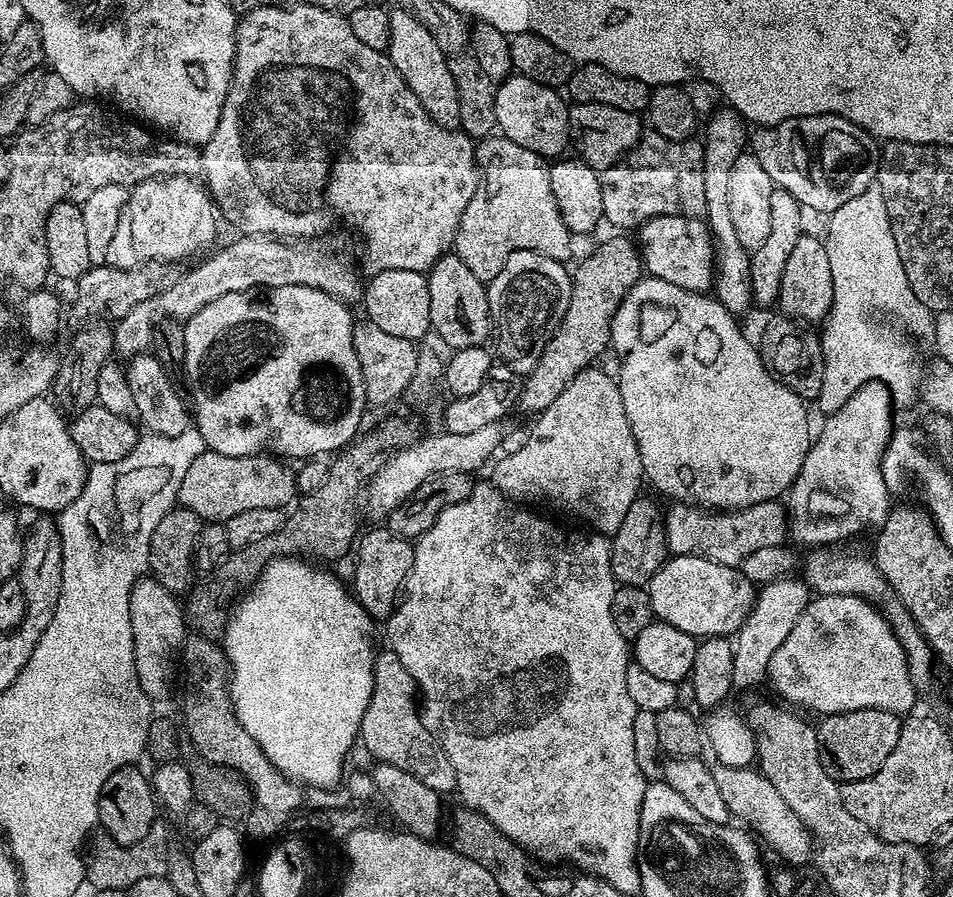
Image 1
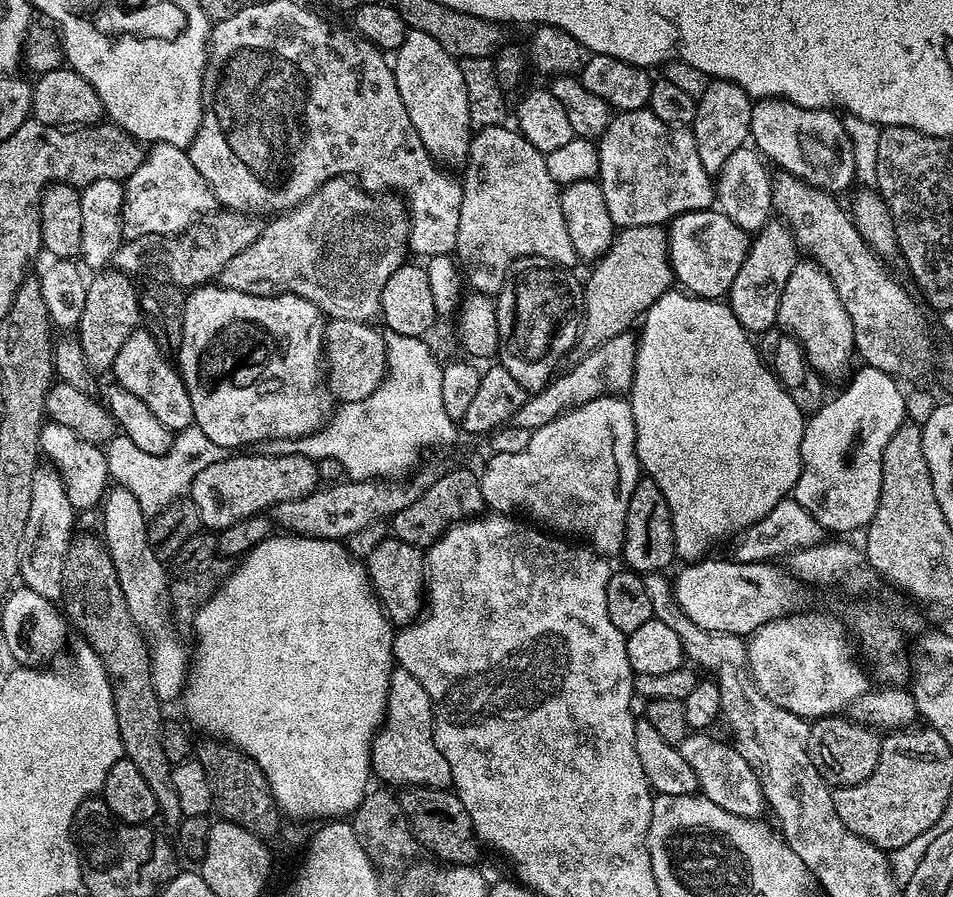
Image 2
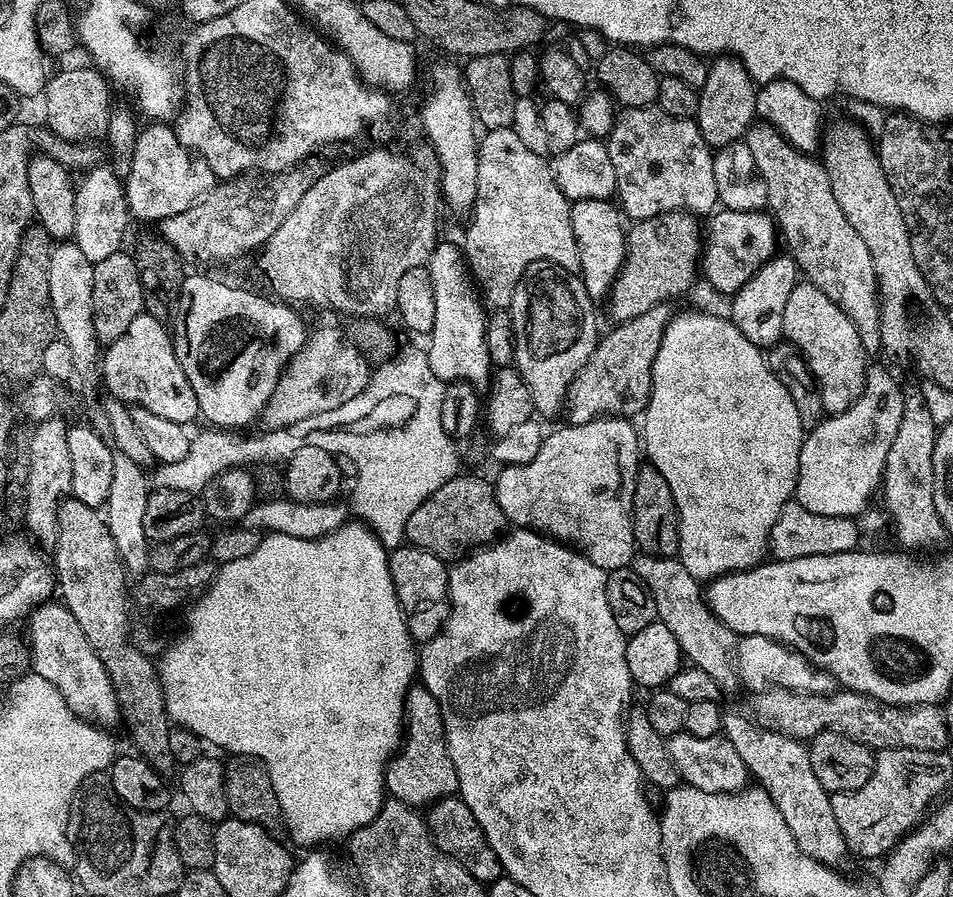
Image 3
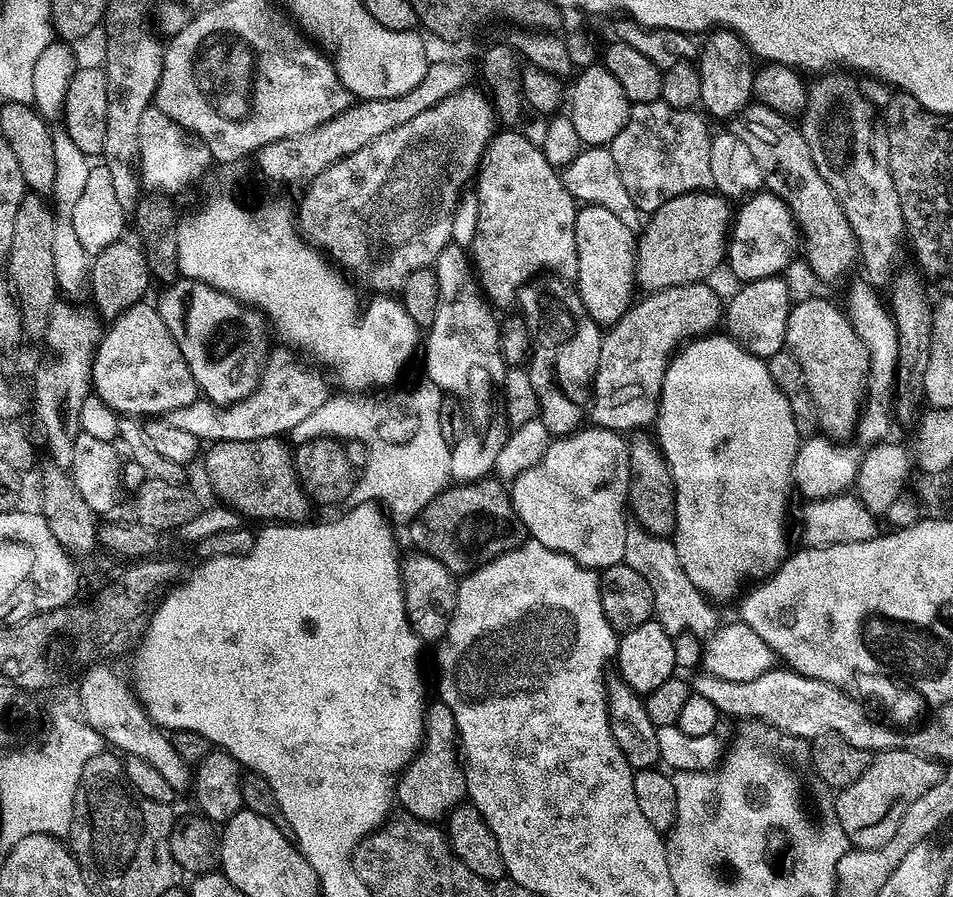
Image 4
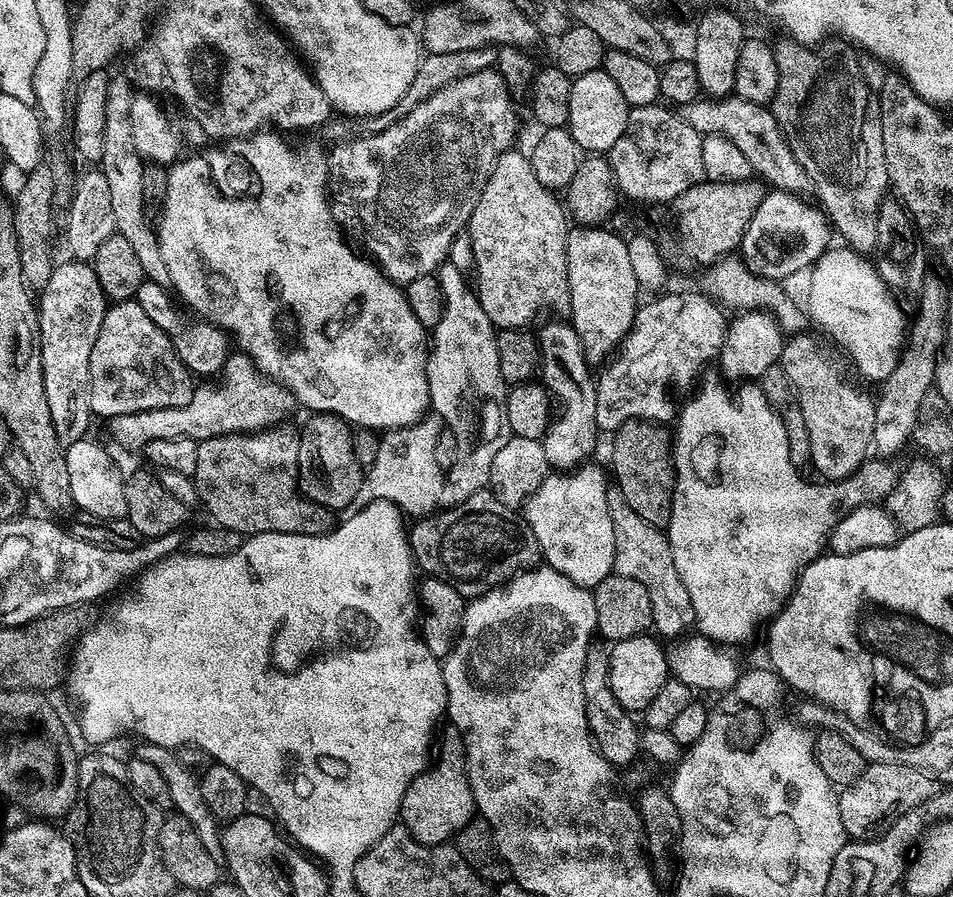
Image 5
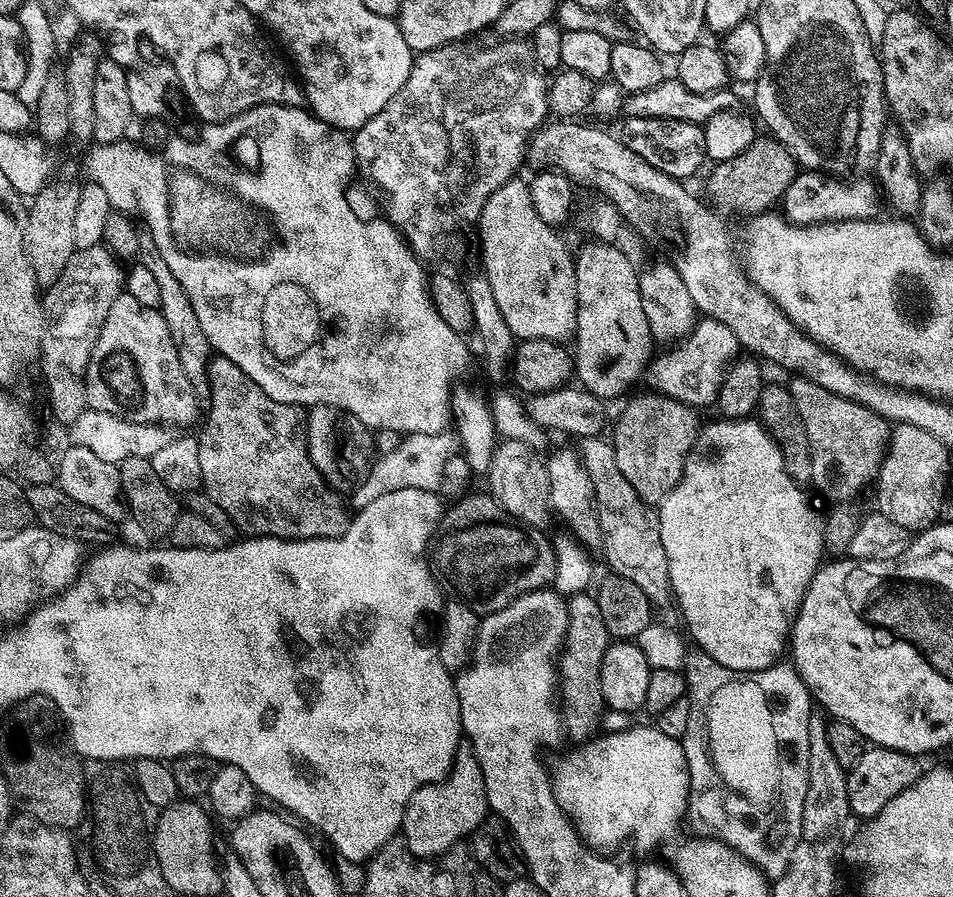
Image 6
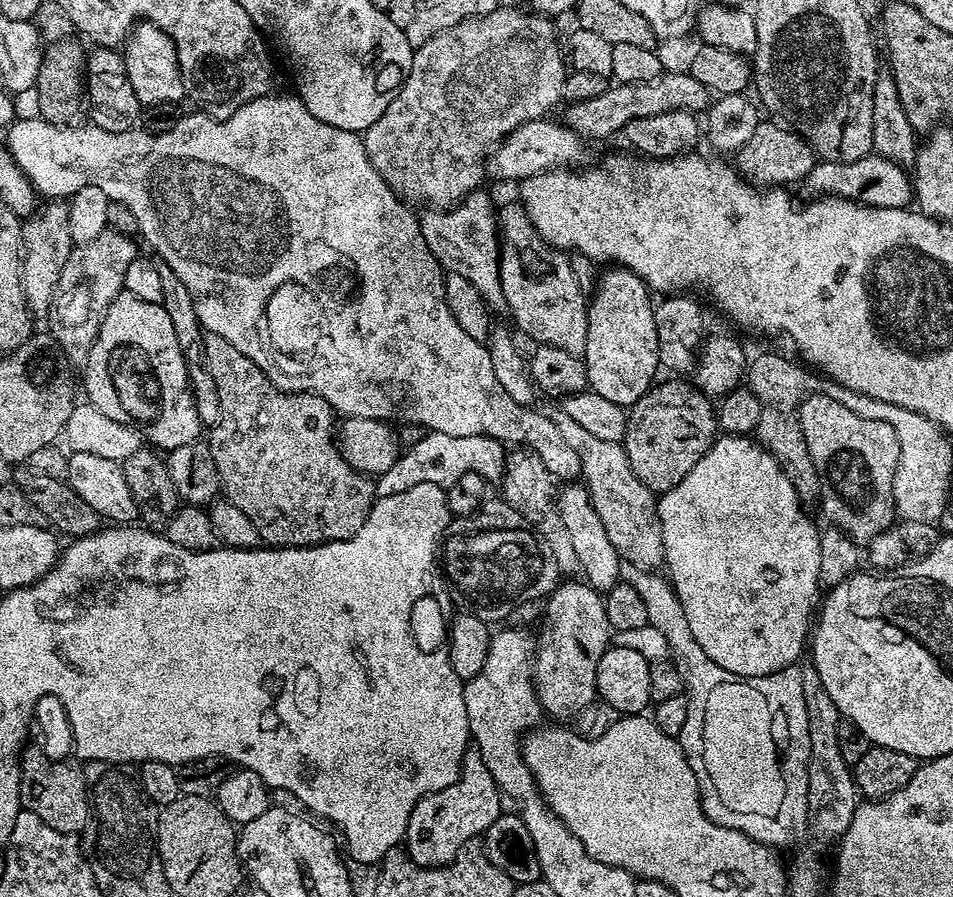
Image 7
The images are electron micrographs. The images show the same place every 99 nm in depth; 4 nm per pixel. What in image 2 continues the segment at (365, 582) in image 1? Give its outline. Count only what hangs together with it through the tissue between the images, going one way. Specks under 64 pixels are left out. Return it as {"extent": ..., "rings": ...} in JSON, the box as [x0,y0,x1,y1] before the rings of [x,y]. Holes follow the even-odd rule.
{"extent":[366,538,426,626],"rings":[[[395,538],[381,539],[375,548],[367,553],[366,567],[368,569],[368,581],[372,586],[376,597],[380,599],[380,605],[384,607],[384,613],[389,621],[396,626],[407,626],[416,623],[426,608],[426,556],[421,549],[413,544],[407,544]]]}

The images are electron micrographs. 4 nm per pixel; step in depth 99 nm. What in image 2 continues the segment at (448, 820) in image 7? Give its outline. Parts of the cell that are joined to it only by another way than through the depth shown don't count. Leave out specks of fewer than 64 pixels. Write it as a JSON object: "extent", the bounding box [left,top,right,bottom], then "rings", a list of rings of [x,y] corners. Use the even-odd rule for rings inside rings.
{"extent":[372,666,452,788],"rings":[[[399,666],[392,669],[384,723],[372,740],[372,770],[375,779],[399,786],[448,788],[452,784],[450,762],[438,750],[430,694],[414,674]]]}

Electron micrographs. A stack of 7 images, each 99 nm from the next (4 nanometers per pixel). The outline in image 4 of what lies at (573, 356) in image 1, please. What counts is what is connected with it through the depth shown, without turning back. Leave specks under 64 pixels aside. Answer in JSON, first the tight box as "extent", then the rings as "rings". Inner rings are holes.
{"extent":[636,190,734,292],"rings":[[[705,190],[687,192],[658,206],[636,240],[637,285],[648,292],[658,292],[661,288],[707,281],[708,275],[726,260],[730,225],[734,219],[730,208],[728,212],[728,204],[725,197]]]}

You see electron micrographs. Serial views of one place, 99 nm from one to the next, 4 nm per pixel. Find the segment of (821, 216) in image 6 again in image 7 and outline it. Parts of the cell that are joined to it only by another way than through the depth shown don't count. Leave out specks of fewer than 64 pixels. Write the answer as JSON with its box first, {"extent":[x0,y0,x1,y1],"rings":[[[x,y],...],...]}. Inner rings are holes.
{"extent":[802,154,914,208],"rings":[[[875,154],[849,164],[818,162],[808,171],[802,184],[816,192],[812,194],[839,196],[842,200],[854,200],[857,204],[869,204],[872,208],[908,208],[914,200],[913,181],[909,173],[893,160]]]}

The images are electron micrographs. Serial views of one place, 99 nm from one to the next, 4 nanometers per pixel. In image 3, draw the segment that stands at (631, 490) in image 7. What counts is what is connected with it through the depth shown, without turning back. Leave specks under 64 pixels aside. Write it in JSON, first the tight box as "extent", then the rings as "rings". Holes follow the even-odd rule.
{"extent":[630,554,738,690],"rings":[[[640,554],[637,555],[636,559],[632,561],[630,567],[637,572],[638,577],[641,578],[642,582],[648,587],[649,593],[652,595],[654,606],[656,607],[656,616],[658,617],[659,623],[666,626],[666,630],[670,630],[670,634],[674,634],[674,638],[678,638],[678,646],[680,647],[681,653],[686,657],[687,663],[694,668],[701,668],[706,674],[710,674],[710,678],[714,678],[717,689],[724,690],[724,688],[732,688],[735,684],[738,684],[738,636],[729,630],[722,621],[708,609],[705,597],[702,595],[701,585],[695,580],[692,575],[686,570],[686,566],[680,564],[679,559],[670,556],[658,556],[655,554]]]}

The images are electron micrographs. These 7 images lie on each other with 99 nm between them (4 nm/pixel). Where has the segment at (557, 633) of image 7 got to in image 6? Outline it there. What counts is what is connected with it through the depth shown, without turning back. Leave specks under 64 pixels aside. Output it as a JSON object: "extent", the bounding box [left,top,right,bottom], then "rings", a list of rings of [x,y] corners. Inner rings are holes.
{"extent":[558,594,610,746],"rings":[[[577,594],[571,597],[568,616],[568,639],[558,664],[562,679],[562,719],[567,739],[577,740],[577,745],[583,746],[597,739],[602,728],[606,705],[602,698],[602,666],[599,662],[608,649],[610,637],[595,595]]]}

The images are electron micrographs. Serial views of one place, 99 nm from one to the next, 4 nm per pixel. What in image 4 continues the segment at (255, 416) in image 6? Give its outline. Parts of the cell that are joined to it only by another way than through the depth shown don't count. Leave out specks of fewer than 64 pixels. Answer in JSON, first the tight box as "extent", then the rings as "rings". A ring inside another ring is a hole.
{"extent":[203,436,309,524],"rings":[[[278,436],[262,438],[261,440],[218,440],[212,448],[203,453],[204,472],[208,475],[208,484],[217,496],[219,503],[225,509],[231,510],[237,517],[245,516],[248,520],[264,520],[260,522],[275,522],[277,524],[302,524],[309,519],[309,497],[305,496],[300,487],[300,479],[296,476],[294,452],[287,443]]]}

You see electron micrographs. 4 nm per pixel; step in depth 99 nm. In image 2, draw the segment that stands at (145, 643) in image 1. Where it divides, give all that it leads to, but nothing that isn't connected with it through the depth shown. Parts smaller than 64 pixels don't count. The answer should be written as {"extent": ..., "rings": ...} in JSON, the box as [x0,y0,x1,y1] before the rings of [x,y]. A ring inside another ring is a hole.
{"extent":[102,487,190,701],"rings":[[[113,487],[102,504],[102,526],[104,528],[104,547],[111,569],[119,578],[119,586],[126,606],[140,630],[148,647],[148,658],[151,666],[151,684],[159,699],[168,701],[181,697],[187,681],[187,670],[190,666],[190,654],[186,652],[174,626],[174,620],[168,611],[165,600],[170,588],[170,578],[159,560],[161,557],[148,538],[148,518],[143,514],[134,494],[124,487]]]}

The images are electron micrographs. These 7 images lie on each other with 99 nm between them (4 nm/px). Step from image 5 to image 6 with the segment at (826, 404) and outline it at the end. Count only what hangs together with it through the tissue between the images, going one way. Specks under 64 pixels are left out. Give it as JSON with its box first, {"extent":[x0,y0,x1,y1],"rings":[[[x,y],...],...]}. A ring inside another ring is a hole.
{"extent":[790,374,890,493],"rings":[[[801,374],[790,380],[792,397],[798,406],[798,414],[806,426],[806,438],[812,451],[812,478],[820,492],[828,493],[832,484],[854,486],[865,477],[875,479],[889,445],[890,424],[874,410],[866,410],[858,402],[838,398]]]}

